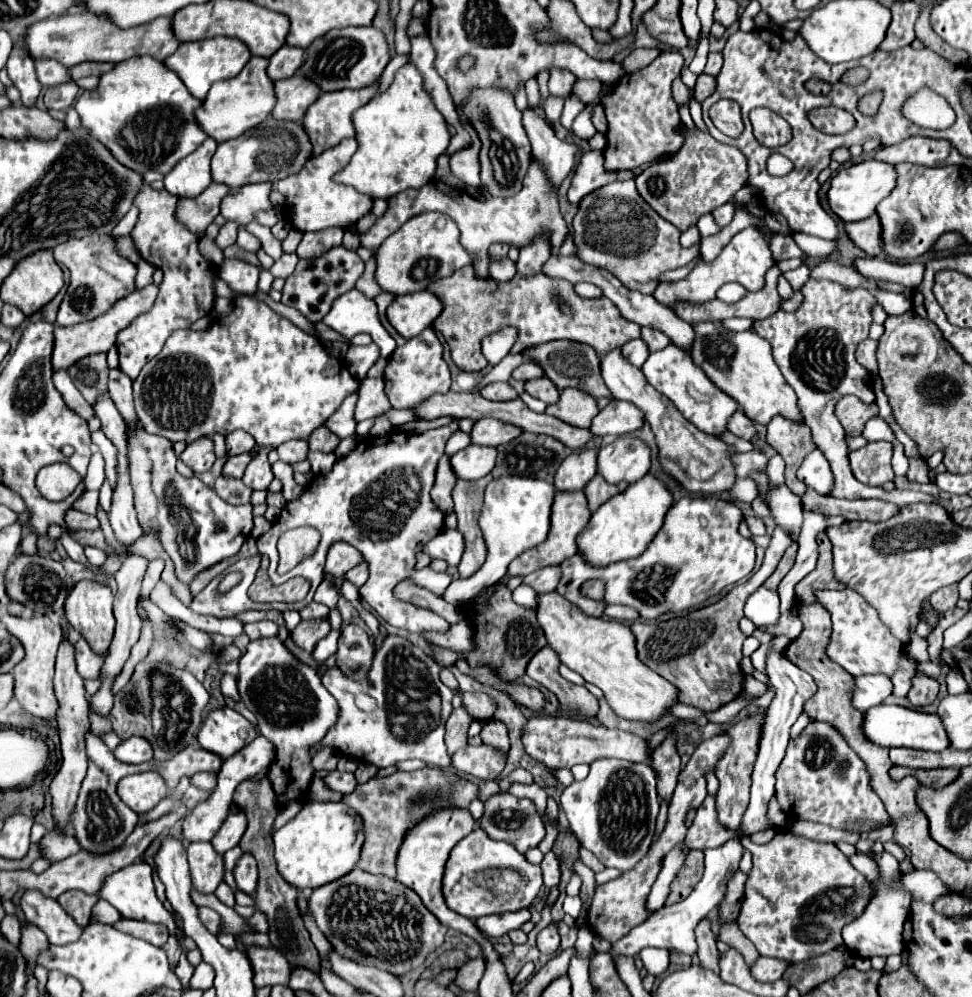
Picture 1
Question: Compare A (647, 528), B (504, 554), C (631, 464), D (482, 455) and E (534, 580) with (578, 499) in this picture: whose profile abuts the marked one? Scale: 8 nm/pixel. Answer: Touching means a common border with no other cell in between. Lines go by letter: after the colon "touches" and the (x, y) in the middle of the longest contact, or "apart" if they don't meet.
A: touches (579, 533)
B: touches (539, 543)
C: apart
D: apart
E: touches (541, 568)

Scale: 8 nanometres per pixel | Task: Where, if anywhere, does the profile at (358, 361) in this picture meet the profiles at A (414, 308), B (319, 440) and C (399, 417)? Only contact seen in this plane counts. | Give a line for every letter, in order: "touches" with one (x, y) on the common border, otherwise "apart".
A: apart
B: apart
C: apart

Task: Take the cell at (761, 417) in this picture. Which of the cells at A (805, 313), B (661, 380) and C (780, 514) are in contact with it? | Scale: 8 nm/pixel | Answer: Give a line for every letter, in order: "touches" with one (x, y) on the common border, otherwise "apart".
A: touches (781, 372)
B: touches (713, 381)
C: apart

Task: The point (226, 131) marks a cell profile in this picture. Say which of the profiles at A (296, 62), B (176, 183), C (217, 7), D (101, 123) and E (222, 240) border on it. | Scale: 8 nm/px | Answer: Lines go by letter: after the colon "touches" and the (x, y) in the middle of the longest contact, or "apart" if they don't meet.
A: touches (266, 72)
B: touches (213, 139)
C: touches (260, 56)
D: touches (196, 120)
E: apart

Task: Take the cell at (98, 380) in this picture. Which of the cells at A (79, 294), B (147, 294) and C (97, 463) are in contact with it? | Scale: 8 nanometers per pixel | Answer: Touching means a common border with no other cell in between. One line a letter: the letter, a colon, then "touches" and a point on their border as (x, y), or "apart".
A: apart
B: touches (85, 356)
C: apart

